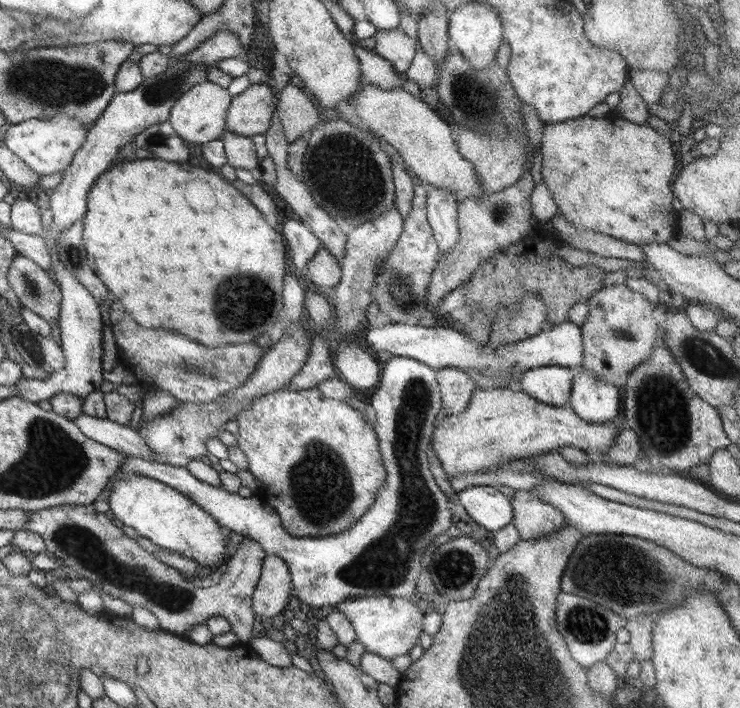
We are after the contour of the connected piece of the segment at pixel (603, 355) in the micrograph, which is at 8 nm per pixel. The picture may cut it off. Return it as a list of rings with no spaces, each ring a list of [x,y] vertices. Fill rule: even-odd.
[[[624,285],[604,286],[589,300],[589,316],[582,329],[582,361],[581,366],[597,380],[614,383],[624,373],[629,374],[652,355],[658,342],[658,322],[652,316],[655,310],[642,294],[634,293]]]

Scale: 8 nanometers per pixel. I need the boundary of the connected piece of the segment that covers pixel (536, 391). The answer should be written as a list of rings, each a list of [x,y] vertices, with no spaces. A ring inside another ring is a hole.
[[[565,367],[532,368],[520,376],[523,391],[541,403],[561,407],[570,402],[576,370]]]

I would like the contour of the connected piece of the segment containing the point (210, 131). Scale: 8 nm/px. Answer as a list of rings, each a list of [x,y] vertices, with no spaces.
[[[210,80],[200,82],[196,86],[188,88],[188,92],[178,98],[170,111],[168,121],[176,134],[186,142],[204,144],[204,142],[218,140],[222,131],[226,129],[226,116],[232,102],[231,97],[226,88],[222,88]]]

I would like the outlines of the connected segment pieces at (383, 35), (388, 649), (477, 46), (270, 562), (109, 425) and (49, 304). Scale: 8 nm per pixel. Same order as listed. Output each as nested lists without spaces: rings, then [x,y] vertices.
[[[400,28],[378,31],[375,38],[374,52],[388,60],[399,74],[404,74],[412,64],[418,43]]]
[[[385,596],[352,598],[335,606],[336,610],[350,619],[358,642],[361,642],[371,654],[377,654],[390,661],[396,656],[404,656],[419,643],[425,614],[411,598]]]
[[[468,1],[449,12],[449,40],[452,49],[460,51],[470,69],[481,71],[494,63],[496,52],[502,41],[503,27],[496,15],[496,9],[488,3]]]
[[[274,554],[267,556],[253,594],[252,610],[256,616],[273,618],[280,615],[289,601],[292,576],[286,562]]]
[[[84,413],[75,420],[75,423],[84,436],[88,436],[104,446],[126,453],[126,456],[158,461],[156,454],[148,448],[145,438],[140,436],[137,429],[118,424],[108,418],[96,418]]]
[[[16,256],[7,280],[21,307],[40,315],[48,324],[59,320],[62,294],[52,276],[30,258]]]

